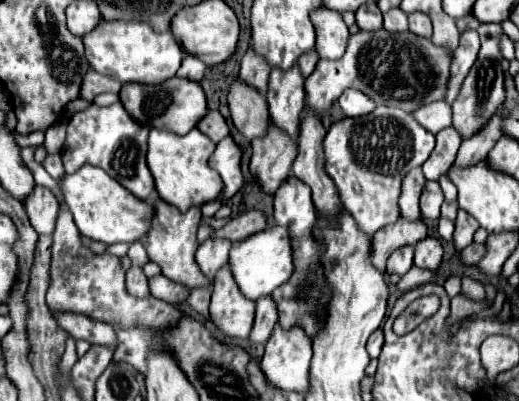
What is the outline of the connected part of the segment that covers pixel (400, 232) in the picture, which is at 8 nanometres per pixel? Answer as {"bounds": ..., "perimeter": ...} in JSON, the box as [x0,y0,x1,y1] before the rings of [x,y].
{"bounds":[372,218,428,270],"perimeter":[[[398,218],[394,224],[380,228],[372,236],[372,264],[380,270],[386,270],[386,260],[390,254],[406,244],[416,244],[428,236],[426,222],[420,220],[406,220]]]}

